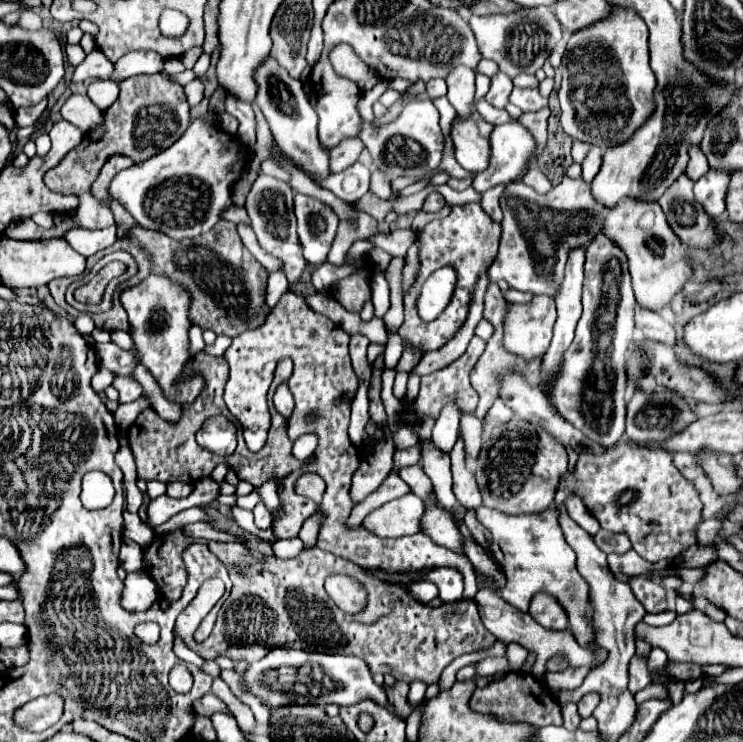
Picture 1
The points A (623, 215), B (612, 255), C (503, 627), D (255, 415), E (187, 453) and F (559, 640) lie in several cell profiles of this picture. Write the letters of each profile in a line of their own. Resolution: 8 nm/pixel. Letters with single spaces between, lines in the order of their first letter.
A
B
C F
D
E

